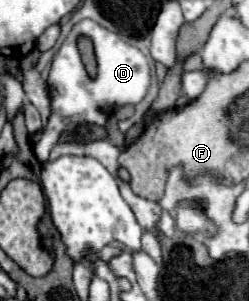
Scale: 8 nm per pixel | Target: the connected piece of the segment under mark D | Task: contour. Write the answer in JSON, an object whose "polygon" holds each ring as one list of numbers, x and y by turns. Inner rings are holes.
{"polygon":[[95,20,77,22,73,30,69,32,67,40,57,50,53,64,51,64,47,84,49,84,53,116,49,118,49,126,45,128,41,140,33,148,35,156,41,162,47,162,49,152,59,140,63,130,83,130,83,124,103,126,113,106,141,102,149,88,149,80,151,80,149,62,147,62,147,56,139,48,127,44,119,34,99,26],[81,36,89,36,89,40,93,42,93,50,97,58,97,78,95,80,87,76,83,62,81,62,81,52,77,46]]}

